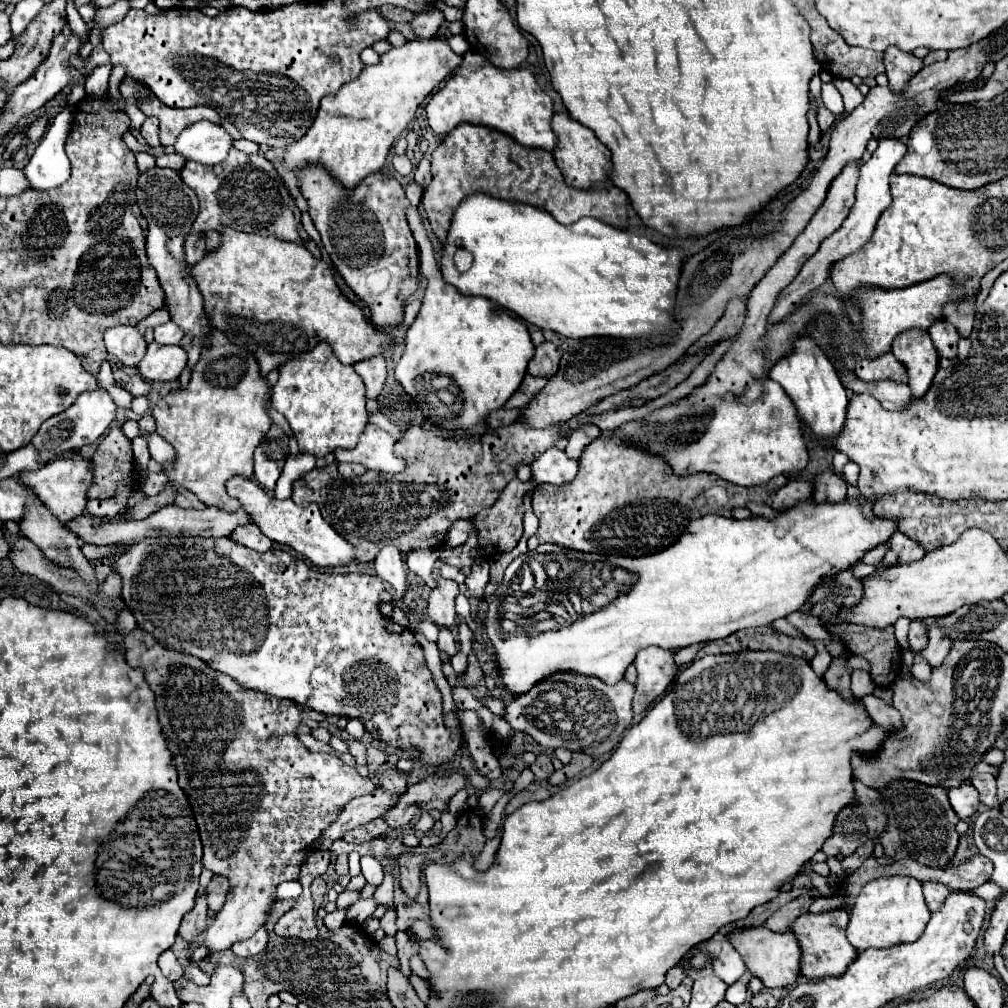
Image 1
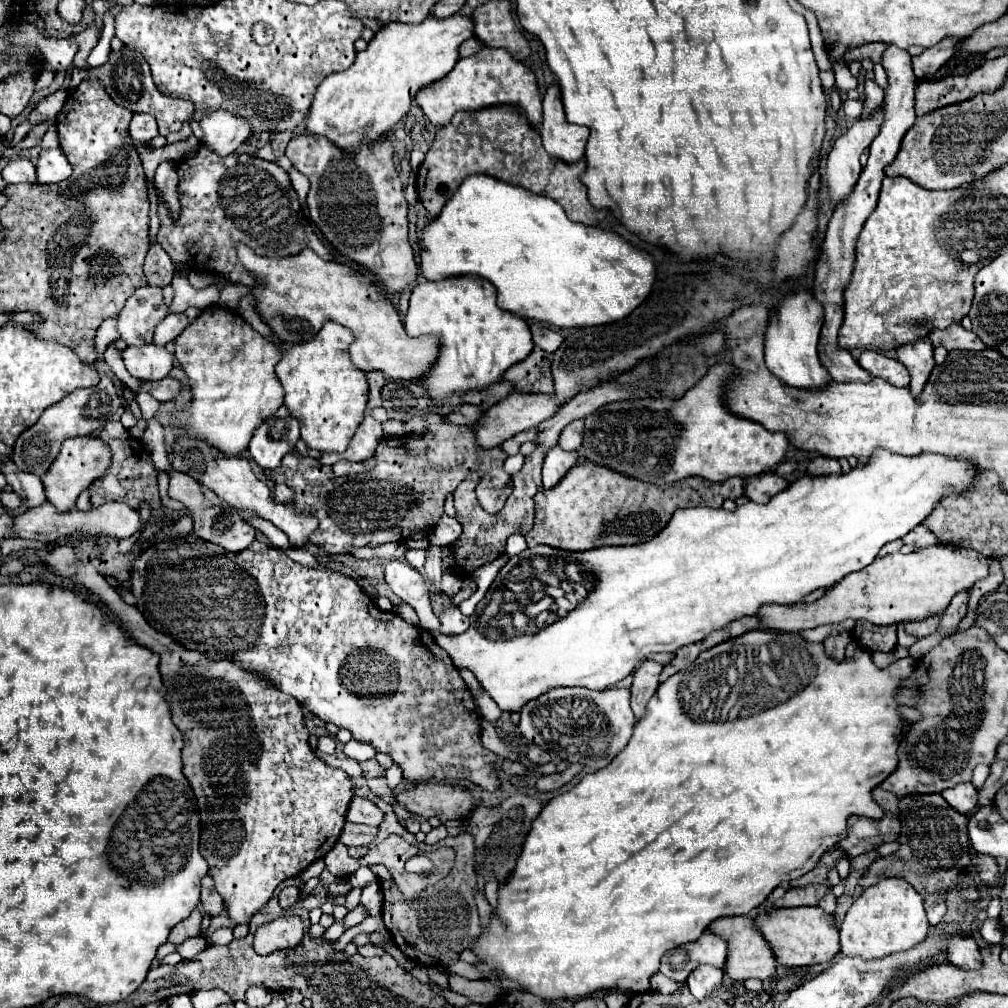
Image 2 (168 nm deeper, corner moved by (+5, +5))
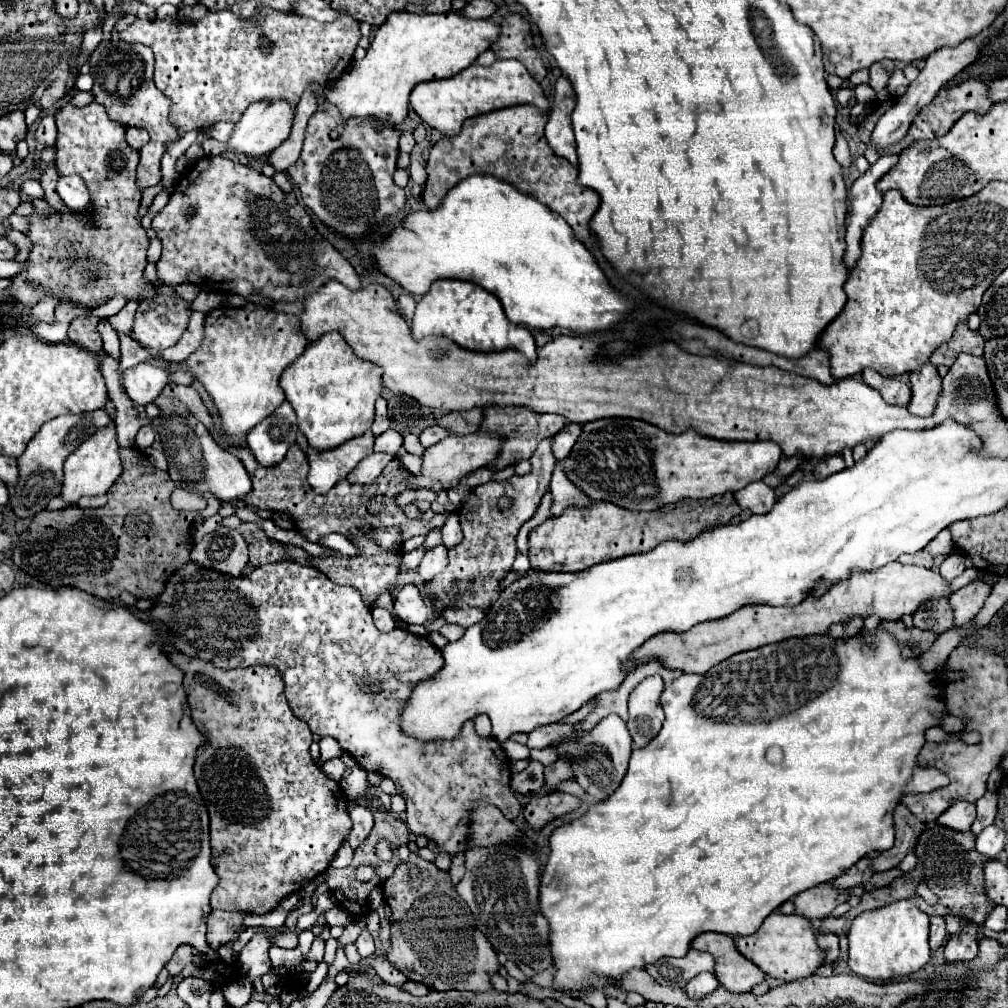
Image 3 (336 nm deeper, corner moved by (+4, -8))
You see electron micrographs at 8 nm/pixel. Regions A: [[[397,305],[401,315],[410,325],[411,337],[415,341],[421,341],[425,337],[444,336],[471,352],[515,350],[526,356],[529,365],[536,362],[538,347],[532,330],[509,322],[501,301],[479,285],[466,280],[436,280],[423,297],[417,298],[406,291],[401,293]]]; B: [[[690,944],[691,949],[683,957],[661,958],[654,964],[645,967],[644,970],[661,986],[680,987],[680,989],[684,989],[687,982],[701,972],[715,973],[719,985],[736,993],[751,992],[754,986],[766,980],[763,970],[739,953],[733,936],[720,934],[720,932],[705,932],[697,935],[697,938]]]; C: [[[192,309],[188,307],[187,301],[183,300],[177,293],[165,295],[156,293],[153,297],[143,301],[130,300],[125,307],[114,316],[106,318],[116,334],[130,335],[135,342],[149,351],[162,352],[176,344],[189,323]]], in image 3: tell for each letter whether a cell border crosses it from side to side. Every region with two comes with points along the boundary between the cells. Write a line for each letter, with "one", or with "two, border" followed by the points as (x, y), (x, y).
A: two, border (417, 298), (413, 311), (409, 324)
B: two, border (691, 949), (707, 951), (714, 958), (714, 972)
C: two, border (139, 302), (134, 311), (130, 335)

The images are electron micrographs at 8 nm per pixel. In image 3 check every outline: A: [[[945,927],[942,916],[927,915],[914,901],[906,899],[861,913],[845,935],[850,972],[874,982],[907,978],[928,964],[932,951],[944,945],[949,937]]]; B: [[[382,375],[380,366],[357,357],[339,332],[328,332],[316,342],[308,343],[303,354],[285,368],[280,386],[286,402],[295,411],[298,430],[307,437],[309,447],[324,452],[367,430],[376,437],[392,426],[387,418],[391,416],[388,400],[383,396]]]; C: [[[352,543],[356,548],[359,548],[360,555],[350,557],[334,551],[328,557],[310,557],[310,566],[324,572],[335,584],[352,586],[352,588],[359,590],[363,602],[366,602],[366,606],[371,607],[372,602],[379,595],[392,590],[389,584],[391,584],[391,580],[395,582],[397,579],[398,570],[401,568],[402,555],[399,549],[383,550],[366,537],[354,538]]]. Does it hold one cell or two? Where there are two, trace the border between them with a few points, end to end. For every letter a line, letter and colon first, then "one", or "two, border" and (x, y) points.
A: two, border (930, 915), (928, 918), (928, 943), (931, 951)
B: two, border (382, 396), (375, 402), (375, 414), (370, 429)
C: one

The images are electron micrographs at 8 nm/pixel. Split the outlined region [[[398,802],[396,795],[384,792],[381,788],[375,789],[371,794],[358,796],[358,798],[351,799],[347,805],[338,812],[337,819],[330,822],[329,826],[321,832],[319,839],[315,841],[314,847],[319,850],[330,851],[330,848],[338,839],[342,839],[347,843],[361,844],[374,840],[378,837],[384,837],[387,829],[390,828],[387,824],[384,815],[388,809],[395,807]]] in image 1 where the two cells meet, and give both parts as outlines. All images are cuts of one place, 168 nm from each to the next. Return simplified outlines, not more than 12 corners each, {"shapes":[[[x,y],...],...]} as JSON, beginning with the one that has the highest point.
{"shapes":[[[379,787],[351,799],[314,847],[330,851],[348,830],[384,816],[396,795]],[[380,816],[348,830],[342,840],[354,845],[384,837],[390,826]]]}

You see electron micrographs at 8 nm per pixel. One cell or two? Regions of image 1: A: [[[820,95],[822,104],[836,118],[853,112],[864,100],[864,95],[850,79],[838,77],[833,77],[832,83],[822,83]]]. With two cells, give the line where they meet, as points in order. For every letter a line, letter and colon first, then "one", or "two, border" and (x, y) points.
A: two, border (832, 82), (840, 93), (843, 102), (842, 107), (845, 112)

